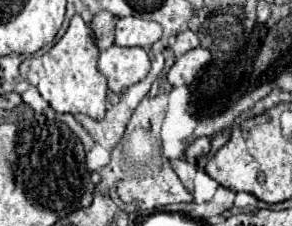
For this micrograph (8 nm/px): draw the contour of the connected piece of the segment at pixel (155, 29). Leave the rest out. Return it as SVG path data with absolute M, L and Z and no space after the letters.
M137 16L119 18L115 30L117 46L141 46L151 48L161 38L161 26L151 20L143 20Z

